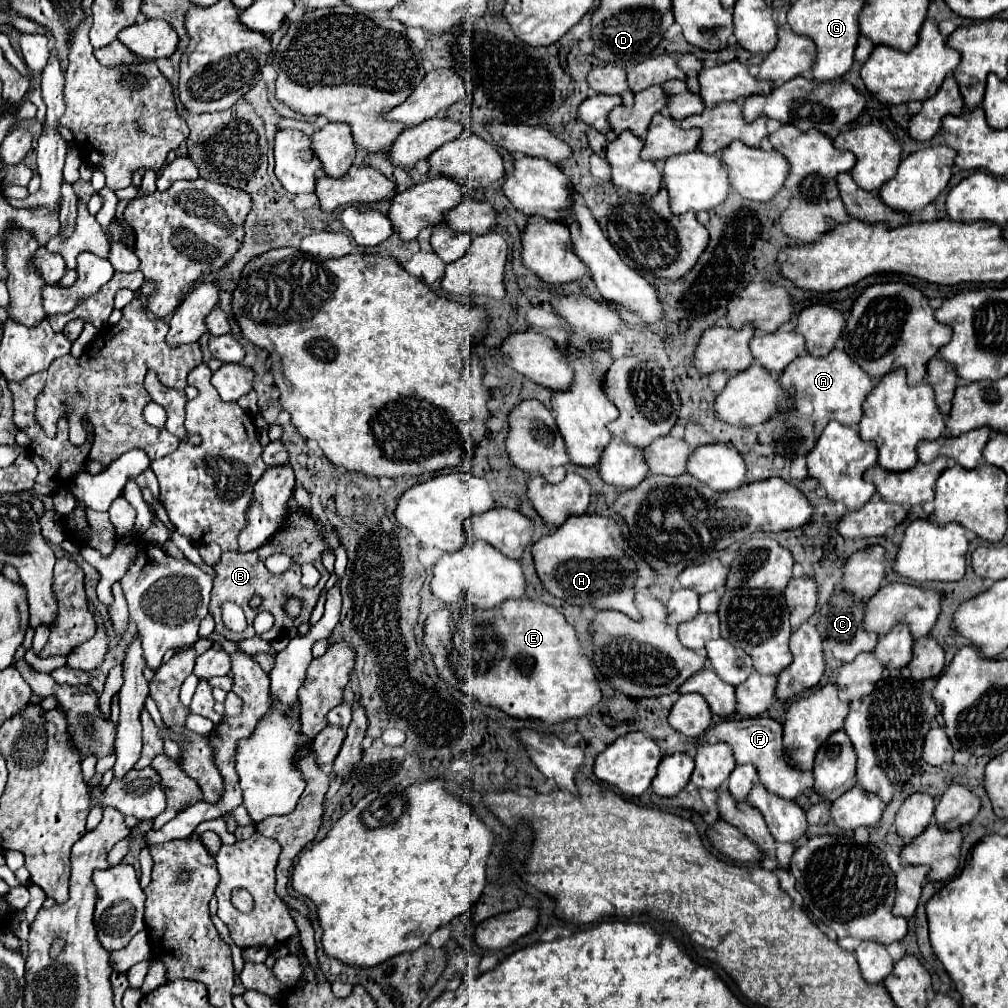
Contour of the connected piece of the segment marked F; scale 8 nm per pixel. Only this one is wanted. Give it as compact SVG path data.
M767 717L761 719L731 719L731 721L721 721L713 729L709 729L699 741L725 741L731 745L735 753L735 763L755 763L759 781L771 791L773 795L779 795L783 799L797 799L801 795L807 795L813 789L813 773L811 771L799 771L795 769L783 751L783 727Z

